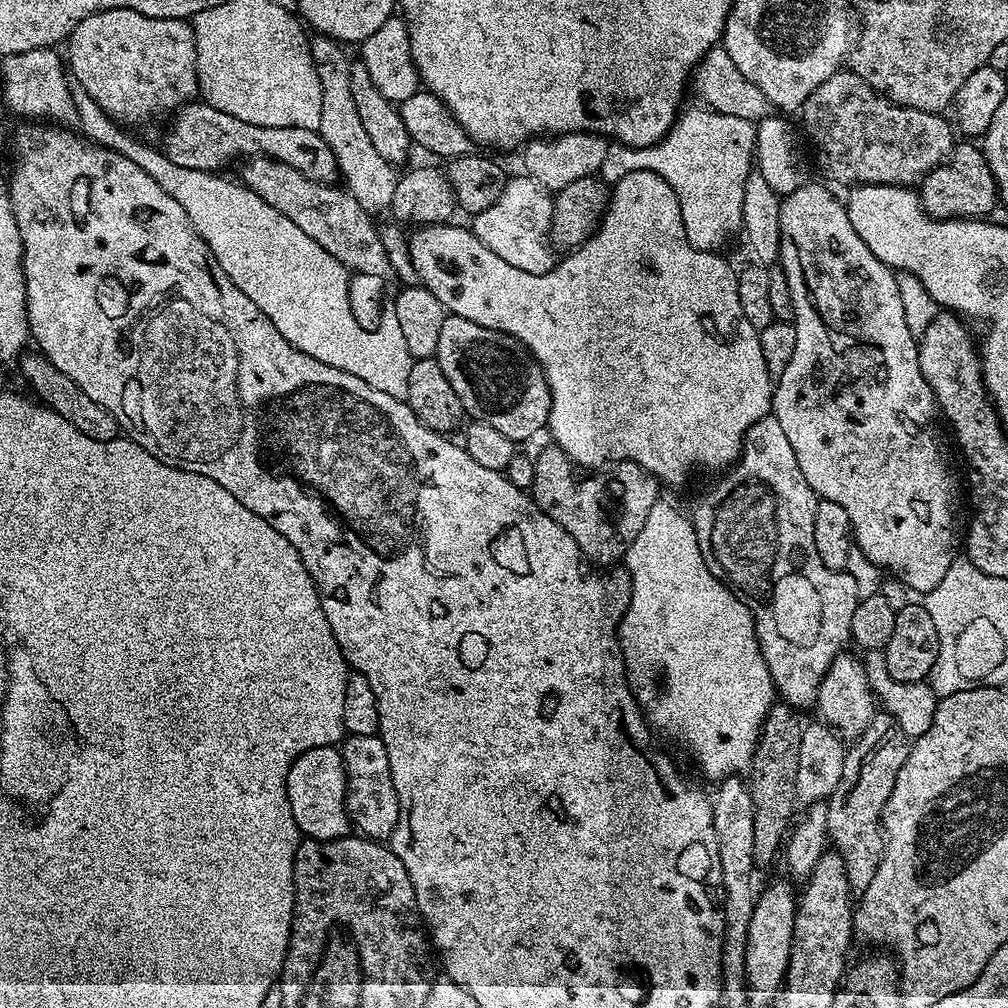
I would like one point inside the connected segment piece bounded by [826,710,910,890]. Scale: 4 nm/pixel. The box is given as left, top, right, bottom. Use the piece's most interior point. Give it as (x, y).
(871, 764)

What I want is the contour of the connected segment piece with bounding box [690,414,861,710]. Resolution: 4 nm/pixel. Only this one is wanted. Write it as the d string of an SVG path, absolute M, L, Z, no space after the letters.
M775 415L763 416L744 435L736 463L723 473L717 484L712 484L690 511L692 529L700 540L702 558L712 573L738 599L748 605L756 627L756 643L772 679L775 695L793 710L815 705L818 686L832 659L841 655L844 643L851 634L851 619L860 595L854 578L843 570L830 570L818 558L814 546L814 510L816 492L806 482L794 458L794 446L786 439L786 430Z

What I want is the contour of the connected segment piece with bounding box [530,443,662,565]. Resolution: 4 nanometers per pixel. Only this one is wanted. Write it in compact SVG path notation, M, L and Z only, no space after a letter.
M549 443L547 447L534 456L530 489L533 502L574 538L589 565L623 561L630 542L634 542L650 510L661 499L661 481L629 460L617 460L591 474L581 474L557 444Z

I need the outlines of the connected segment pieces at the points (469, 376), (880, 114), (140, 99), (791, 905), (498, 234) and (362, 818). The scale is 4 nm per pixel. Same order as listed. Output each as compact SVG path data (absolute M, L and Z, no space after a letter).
M448 314L442 322L434 359L472 420L486 422L517 442L538 435L547 425L552 399L544 371L513 336Z
M851 70L838 71L828 78L826 82L816 87L814 92L810 94L809 98L805 100L802 108L800 109L800 115L802 115L802 124L806 132L806 136L814 150L821 172L828 179L840 184L848 184L847 186L859 186L862 184L894 184L902 186L913 183L914 181L921 179L924 175L927 175L932 171L932 169L936 168L937 165L944 163L951 155L951 152L956 144L953 125L950 122L948 124L944 120L945 117L943 115L935 112L914 110L913 107L904 107L901 104L896 104L885 95L879 93L876 89L870 87L860 75Z
M119 8L90 14L72 31L66 41L66 64L73 81L89 96L95 107L124 126L144 124L151 116L163 112L175 113L181 104L187 104L197 95L196 83L196 39L188 20L150 18L134 10Z
M787 879L784 880L776 880L764 889L759 889L750 917L749 936L746 938L745 978L753 1005L770 1003L772 995L775 992L777 995L788 974L798 896L795 891L792 893L793 885Z
M519 175L513 180L512 177L505 179L504 188L494 206L486 206L486 210L471 217L470 227L478 242L482 242L486 250L498 254L502 262L510 262L510 266L530 274L542 274L550 267L548 223L552 217L553 197L528 175Z
M379 735L348 736L339 745L346 770L346 810L351 827L365 837L383 841L398 826L400 803L390 774L390 758Z

